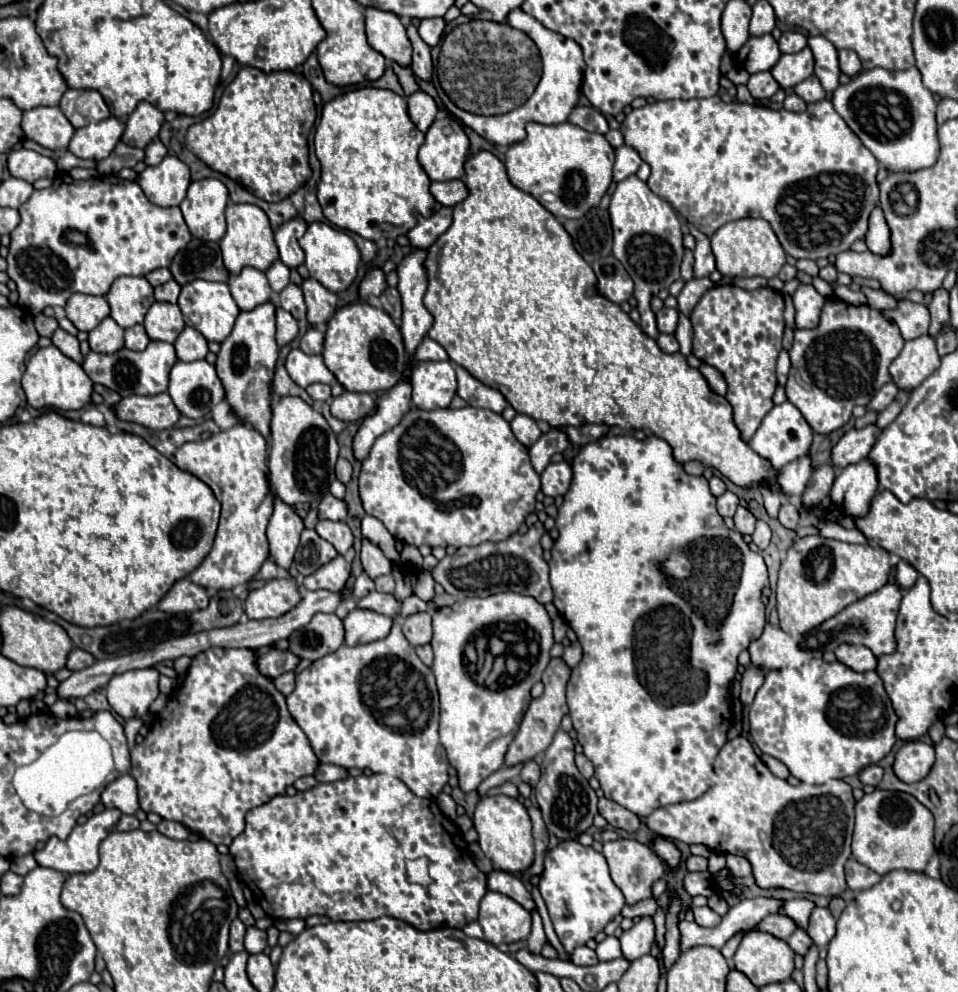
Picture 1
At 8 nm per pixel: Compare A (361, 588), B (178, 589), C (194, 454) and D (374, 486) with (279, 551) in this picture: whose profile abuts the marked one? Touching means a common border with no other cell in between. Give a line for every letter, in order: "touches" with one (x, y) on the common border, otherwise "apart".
A: apart
B: apart
C: touches (268, 549)
D: apart

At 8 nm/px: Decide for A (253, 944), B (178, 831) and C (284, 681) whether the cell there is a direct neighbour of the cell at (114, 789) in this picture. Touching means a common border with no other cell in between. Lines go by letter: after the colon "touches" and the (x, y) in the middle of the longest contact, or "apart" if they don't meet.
A: apart
B: apart
C: apart

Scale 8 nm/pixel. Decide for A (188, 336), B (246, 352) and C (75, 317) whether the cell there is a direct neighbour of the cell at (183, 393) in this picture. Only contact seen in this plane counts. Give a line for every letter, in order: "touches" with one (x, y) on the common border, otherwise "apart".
A: touches (191, 361)
B: touches (221, 381)
C: apart

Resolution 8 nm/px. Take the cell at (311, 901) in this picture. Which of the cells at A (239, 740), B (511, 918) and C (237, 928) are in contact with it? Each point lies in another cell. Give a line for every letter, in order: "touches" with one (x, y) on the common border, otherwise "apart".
A: touches (249, 812)
B: touches (479, 904)
C: apart

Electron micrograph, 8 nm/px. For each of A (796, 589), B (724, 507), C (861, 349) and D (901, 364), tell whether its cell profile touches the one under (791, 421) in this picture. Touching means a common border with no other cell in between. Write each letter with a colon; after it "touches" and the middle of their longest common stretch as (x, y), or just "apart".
A: apart
B: apart
C: touches (802, 415)
D: apart

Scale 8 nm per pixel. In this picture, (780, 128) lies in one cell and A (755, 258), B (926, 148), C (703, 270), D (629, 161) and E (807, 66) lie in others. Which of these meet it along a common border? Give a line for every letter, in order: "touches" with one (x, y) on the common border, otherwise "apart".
A: touches (758, 218)
B: touches (854, 132)
C: touches (696, 226)
D: touches (635, 149)
E: apart

